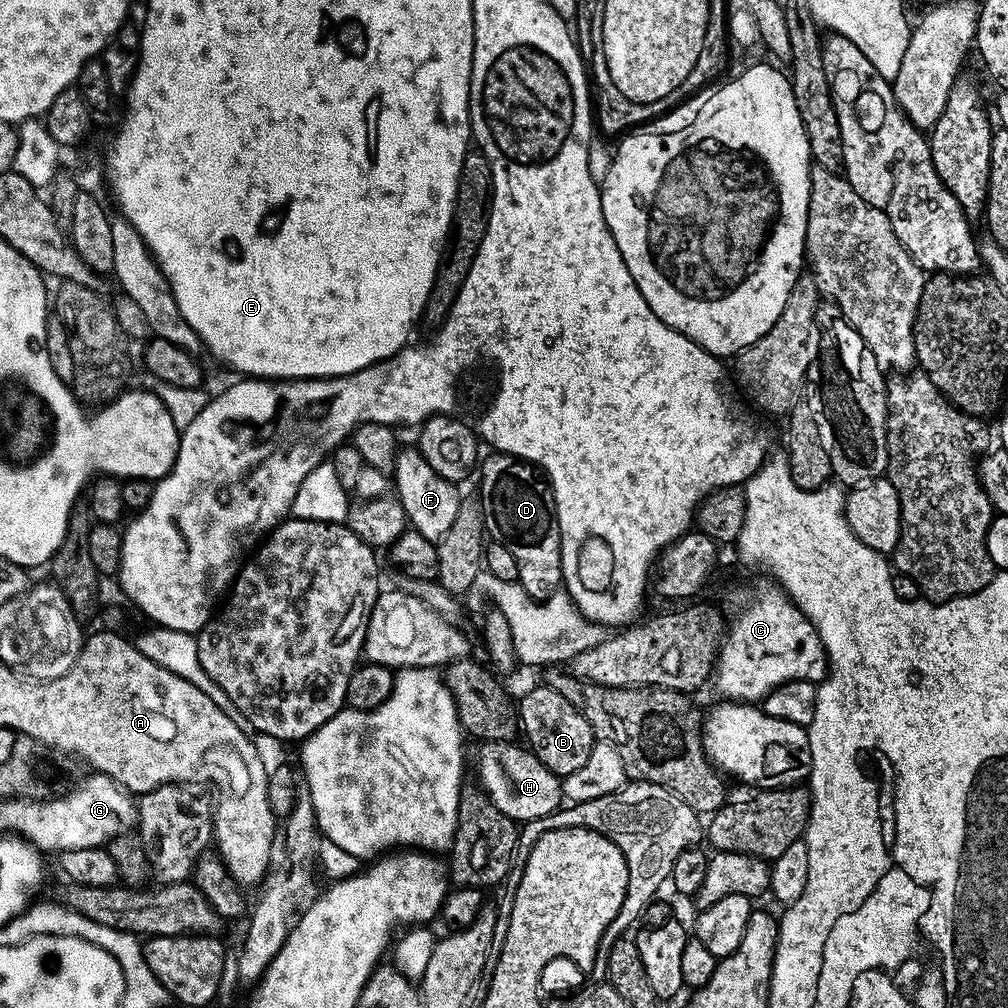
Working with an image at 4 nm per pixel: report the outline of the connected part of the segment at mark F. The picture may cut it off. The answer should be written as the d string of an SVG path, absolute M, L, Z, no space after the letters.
M401 447L397 451L394 495L402 502L402 506L406 510L411 531L422 534L422 538L427 540L439 542L446 534L446 530L450 530L454 518L458 518L462 497L456 491L458 491L457 485L442 478L434 470L434 466L430 466L430 462L426 462L426 458L422 458L419 447Z

